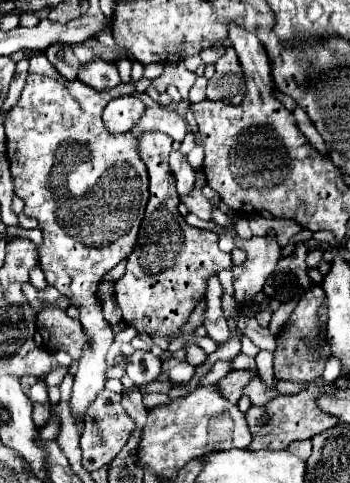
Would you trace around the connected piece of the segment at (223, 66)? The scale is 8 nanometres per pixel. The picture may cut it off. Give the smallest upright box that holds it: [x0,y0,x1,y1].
[207,47,245,105]

